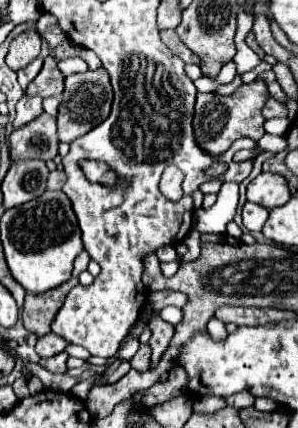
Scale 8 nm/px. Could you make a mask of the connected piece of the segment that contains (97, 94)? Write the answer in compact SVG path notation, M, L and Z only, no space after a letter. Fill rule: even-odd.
M97 68L93 72L67 76L63 102L59 104L59 116L57 116L59 140L61 142L73 142L75 138L87 134L91 128L101 124L111 112L111 102L113 102L113 90L109 84L109 74L103 68Z

